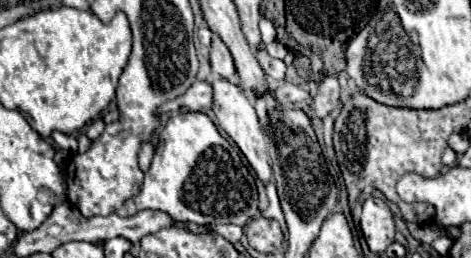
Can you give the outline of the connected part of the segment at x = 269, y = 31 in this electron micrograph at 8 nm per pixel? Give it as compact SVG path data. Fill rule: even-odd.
M261 19L259 29L261 29L261 35L263 35L263 43L275 41L275 27L273 27L273 23L269 19Z

